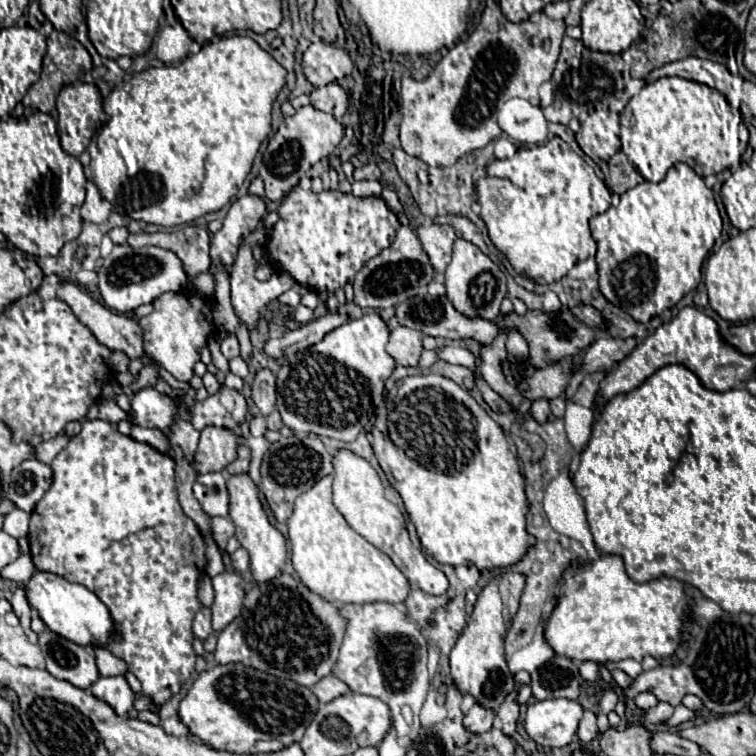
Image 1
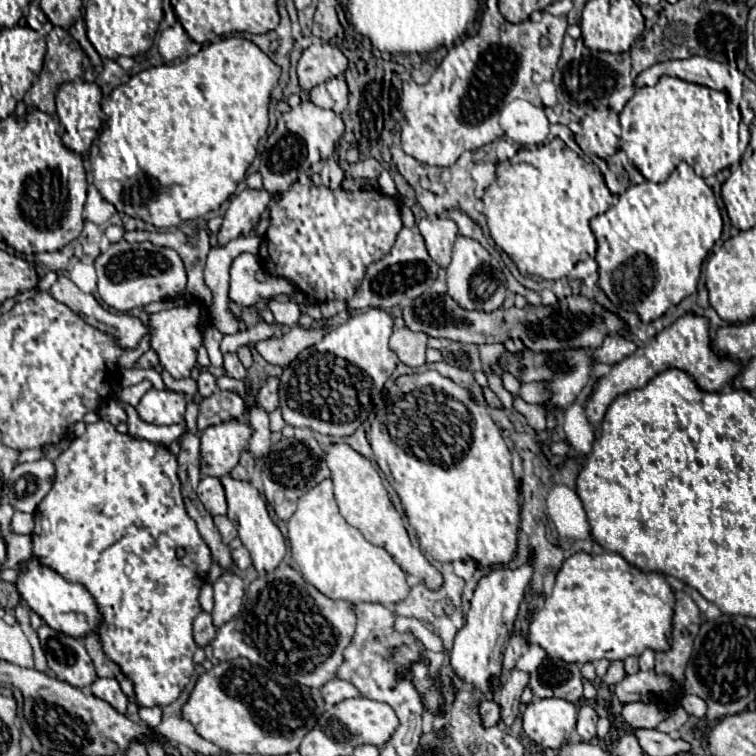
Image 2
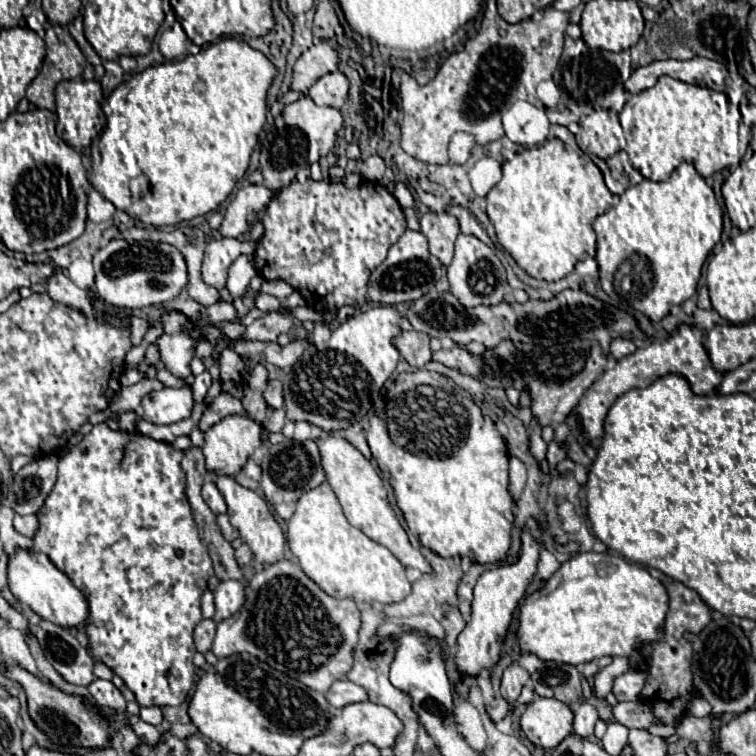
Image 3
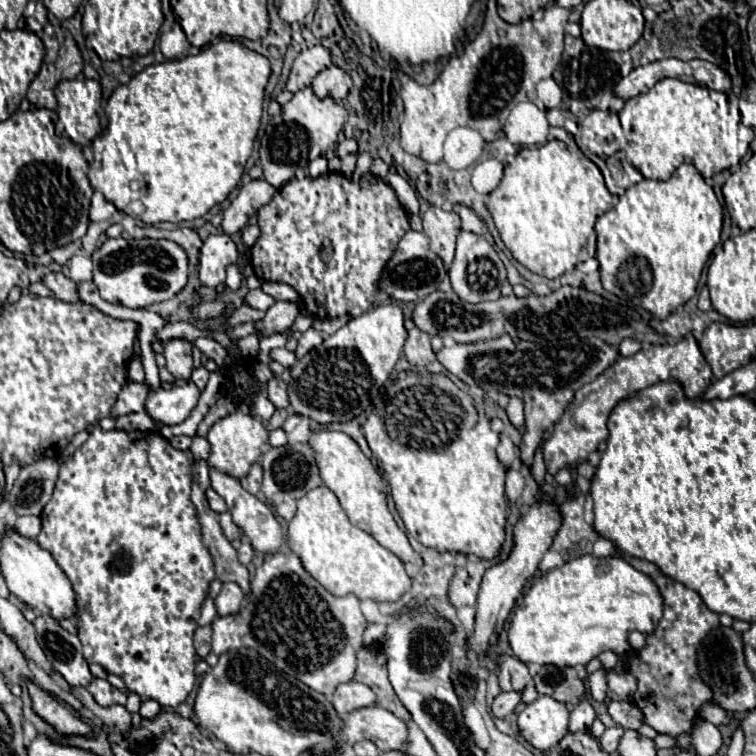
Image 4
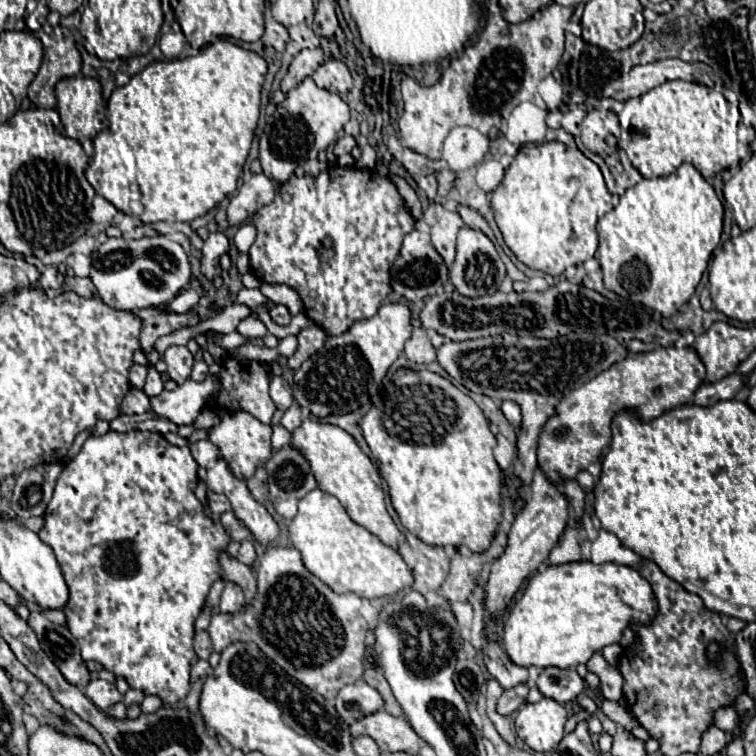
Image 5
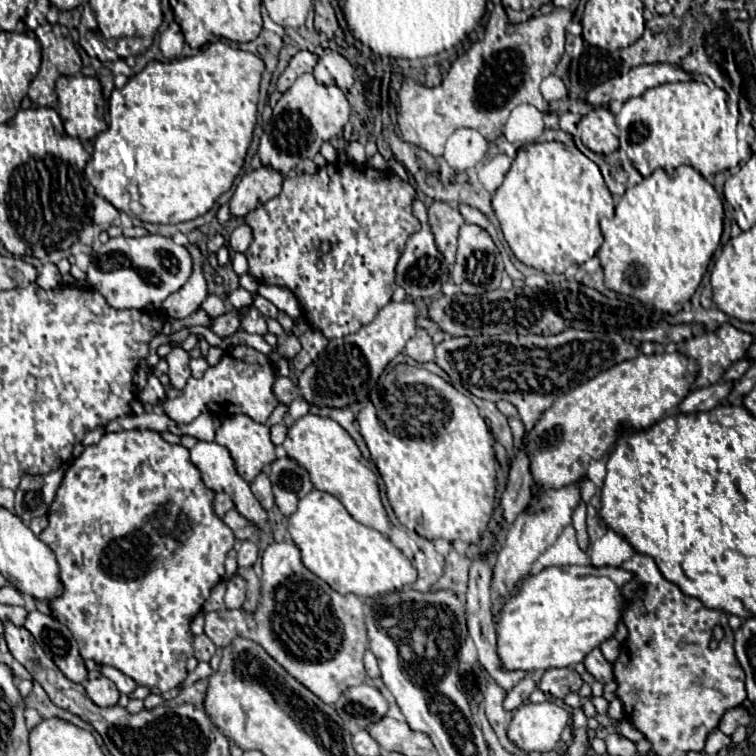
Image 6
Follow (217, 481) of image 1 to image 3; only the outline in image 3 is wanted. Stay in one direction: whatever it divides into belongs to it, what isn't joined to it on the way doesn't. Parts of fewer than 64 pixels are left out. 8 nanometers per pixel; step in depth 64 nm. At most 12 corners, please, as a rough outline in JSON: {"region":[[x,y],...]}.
{"region":[[204,482],[202,498],[214,514],[226,512],[214,482]]}

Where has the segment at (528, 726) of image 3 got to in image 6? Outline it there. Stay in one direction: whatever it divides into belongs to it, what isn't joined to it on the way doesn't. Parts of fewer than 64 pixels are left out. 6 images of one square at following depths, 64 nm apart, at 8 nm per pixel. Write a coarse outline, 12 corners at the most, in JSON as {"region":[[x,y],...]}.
{"region":[[556,702],[514,710],[508,738],[524,752],[550,752],[568,712]]}

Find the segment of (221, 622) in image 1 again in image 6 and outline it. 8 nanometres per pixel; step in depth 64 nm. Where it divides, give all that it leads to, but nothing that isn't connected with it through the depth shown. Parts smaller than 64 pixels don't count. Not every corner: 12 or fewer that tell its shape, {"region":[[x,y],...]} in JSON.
{"region":[[240,576],[228,580],[224,606],[242,608],[246,582]]}

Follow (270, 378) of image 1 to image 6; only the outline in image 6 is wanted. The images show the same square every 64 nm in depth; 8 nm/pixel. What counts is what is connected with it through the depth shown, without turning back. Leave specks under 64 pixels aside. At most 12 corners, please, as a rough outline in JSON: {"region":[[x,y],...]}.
{"region":[[278,376],[272,392],[280,404],[294,400],[290,378]]}

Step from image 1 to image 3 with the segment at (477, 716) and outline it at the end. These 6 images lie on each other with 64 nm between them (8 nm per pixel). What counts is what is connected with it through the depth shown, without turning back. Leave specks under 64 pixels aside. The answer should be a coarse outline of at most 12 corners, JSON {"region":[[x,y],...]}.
{"region":[[494,698],[486,704],[490,720],[496,724],[508,714],[508,702]]}

